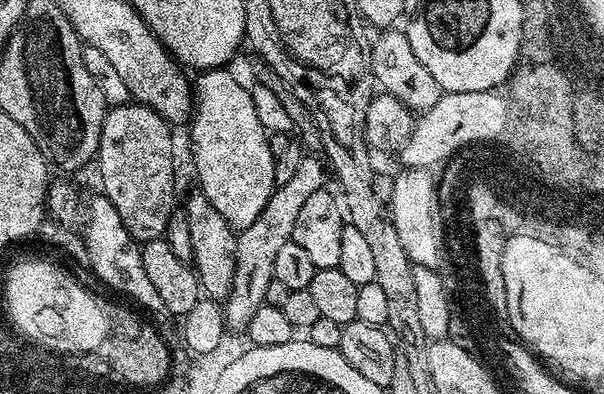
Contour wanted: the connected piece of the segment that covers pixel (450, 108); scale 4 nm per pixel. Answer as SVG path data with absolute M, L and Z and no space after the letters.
M499 90L441 94L438 105L415 120L407 143L398 152L398 158L404 162L405 168L436 169L440 162L439 167L464 148L483 144L480 135L496 135L496 131L504 127L504 107L500 107L504 98Z

